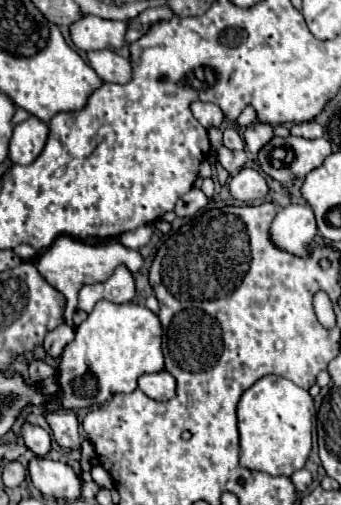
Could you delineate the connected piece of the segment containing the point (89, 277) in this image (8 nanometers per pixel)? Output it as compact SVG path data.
M60 236L50 248L48 252L44 252L38 260L36 260L36 268L42 274L42 278L54 286L58 292L62 292L66 296L66 306L64 311L65 321L74 329L76 325L73 322L73 315L76 312L76 298L78 298L78 290L82 284L94 284L94 282L104 282L112 270L118 264L126 264L130 272L138 272L142 266L142 256L136 250L128 250L124 248L120 242L112 242L112 244L102 244L102 246L88 246L82 242L76 242L70 236Z

